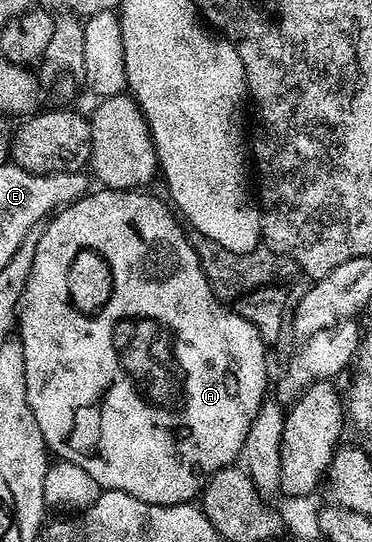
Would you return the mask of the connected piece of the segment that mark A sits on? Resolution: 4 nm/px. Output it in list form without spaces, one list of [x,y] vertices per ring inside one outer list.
[[[141,189],[96,190],[98,191],[88,192],[83,198],[61,207],[46,222],[44,236],[40,236],[40,244],[36,244],[36,256],[32,260],[28,284],[16,314],[16,334],[24,348],[24,380],[28,388],[28,404],[32,408],[32,416],[36,416],[36,424],[40,424],[47,451],[55,459],[84,468],[84,472],[88,472],[88,476],[92,476],[92,480],[96,480],[102,490],[128,492],[128,496],[136,496],[136,500],[157,506],[190,504],[201,495],[206,481],[213,474],[220,472],[220,468],[239,461],[242,445],[252,428],[252,420],[267,397],[268,346],[252,323],[233,309],[225,310],[218,303],[219,295],[206,278],[183,223],[165,201],[156,199],[150,192]]]

